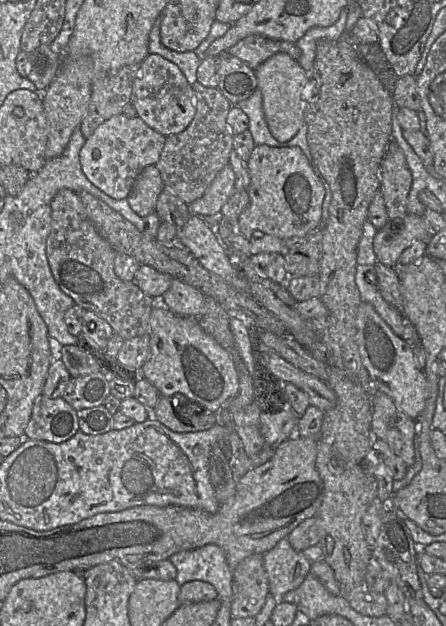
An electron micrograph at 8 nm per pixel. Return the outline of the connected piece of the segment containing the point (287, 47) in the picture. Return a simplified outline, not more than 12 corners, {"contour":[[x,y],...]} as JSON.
{"contour":[[249,35],[226,54],[256,69],[283,52],[298,60],[296,43]]}

